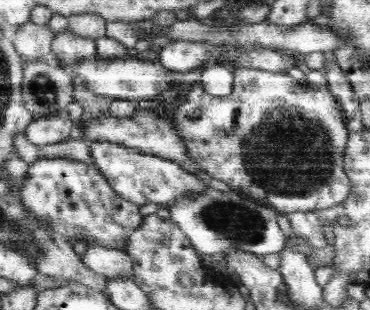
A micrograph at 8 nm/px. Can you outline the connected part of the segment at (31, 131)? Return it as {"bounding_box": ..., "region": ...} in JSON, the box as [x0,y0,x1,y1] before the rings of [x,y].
{"bounding_box":[23,109,74,146],"region":[[[67,109],[56,111],[56,115],[48,115],[32,120],[23,131],[28,141],[43,146],[58,143],[70,137],[74,123],[68,118]]]}

